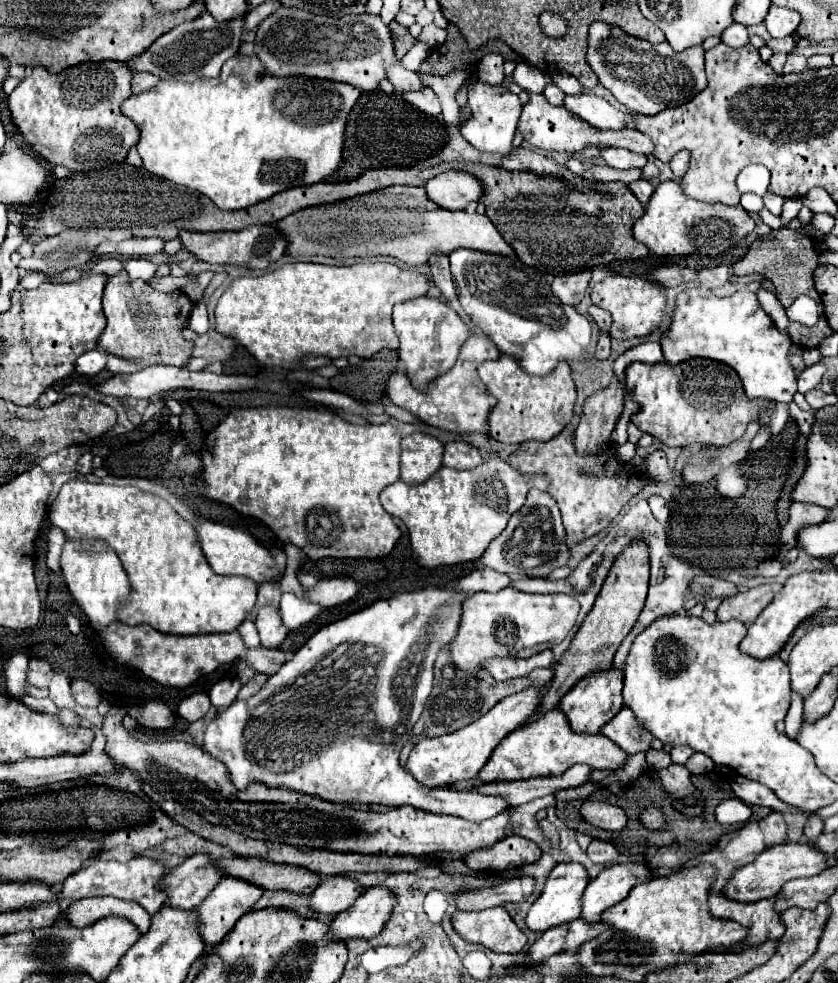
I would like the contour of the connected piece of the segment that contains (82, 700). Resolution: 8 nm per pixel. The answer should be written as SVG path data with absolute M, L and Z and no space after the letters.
M73 679L71 683L71 694L79 706L97 706L101 702L99 692L90 682Z

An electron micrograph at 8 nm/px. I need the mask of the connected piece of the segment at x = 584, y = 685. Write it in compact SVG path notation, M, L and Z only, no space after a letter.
M609 668L609 670L599 670L593 672L585 678L581 678L575 688L571 688L559 702L561 712L565 712L565 716L569 718L569 724L575 732L587 732L587 734L597 734L603 724L607 724L621 708L623 708L623 672L617 668Z

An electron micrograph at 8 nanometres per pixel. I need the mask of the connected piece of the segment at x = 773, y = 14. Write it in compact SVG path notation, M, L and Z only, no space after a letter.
M771 6L769 14L765 18L767 30L773 38L785 38L789 36L801 22L801 14L795 10L787 10L781 6Z

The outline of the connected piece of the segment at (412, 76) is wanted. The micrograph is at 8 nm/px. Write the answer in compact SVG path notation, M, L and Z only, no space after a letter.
M393 64L389 72L389 82L395 86L397 92L407 92L407 90L421 90L425 84L421 82L421 76L417 72L405 70L401 64Z

